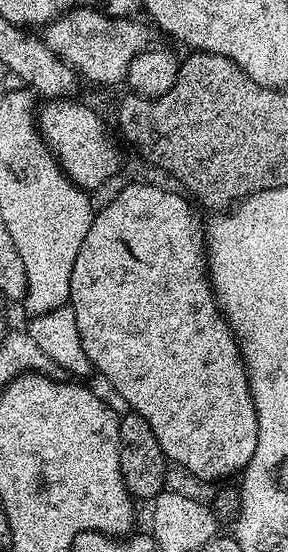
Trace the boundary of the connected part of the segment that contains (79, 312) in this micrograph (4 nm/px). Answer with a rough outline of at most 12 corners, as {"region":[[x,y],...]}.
{"region":[[127,184],[71,267],[92,369],[199,480],[257,410],[182,191]]}

